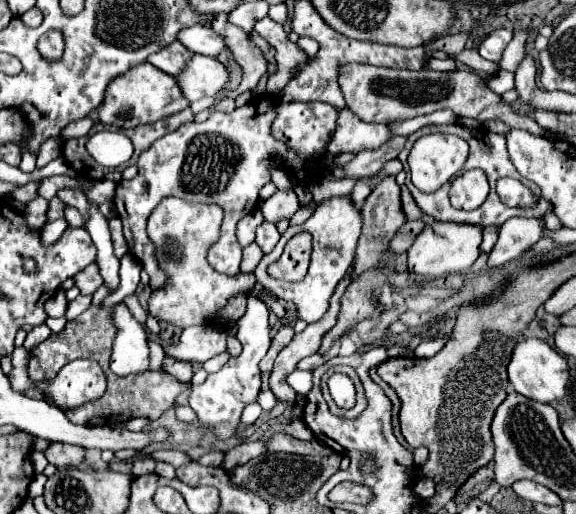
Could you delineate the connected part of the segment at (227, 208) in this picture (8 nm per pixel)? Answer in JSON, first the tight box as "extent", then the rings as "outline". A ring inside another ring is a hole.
{"extent":[114,97,288,289],"outline":[[[256,97],[234,113],[226,115],[214,111],[202,123],[186,123],[176,131],[164,135],[152,143],[138,159],[138,175],[130,181],[120,181],[114,193],[114,207],[124,225],[124,237],[130,253],[142,263],[150,277],[149,285],[158,289],[166,284],[167,275],[158,269],[154,259],[154,245],[146,235],[146,219],[160,203],[162,197],[174,195],[196,203],[216,203],[224,209],[220,239],[208,251],[208,263],[226,275],[240,273],[240,257],[243,248],[236,241],[236,223],[254,211],[258,191],[266,185],[270,173],[268,167],[274,163],[288,165],[288,151],[282,143],[276,143],[270,135],[270,123],[274,119],[274,99]]]}

